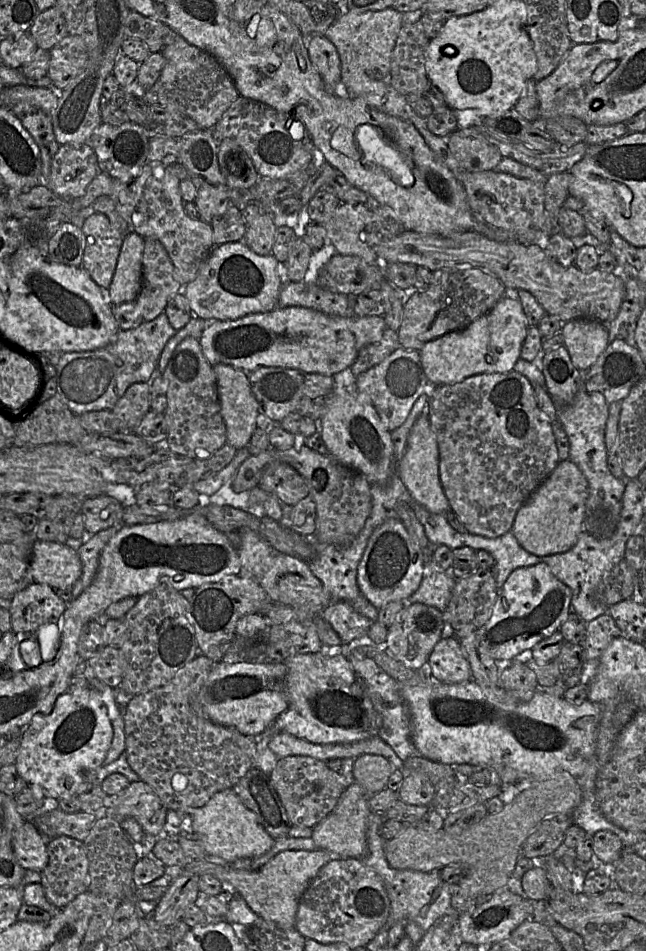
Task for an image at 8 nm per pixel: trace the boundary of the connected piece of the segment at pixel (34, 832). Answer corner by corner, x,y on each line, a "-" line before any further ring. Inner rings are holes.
27,820
15,832
12,847
17,862
24,868
41,872
48,863
48,840
38,831
32,820

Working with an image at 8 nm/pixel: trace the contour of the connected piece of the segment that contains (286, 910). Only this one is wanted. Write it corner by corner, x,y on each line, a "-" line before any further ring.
285,850
274,856
258,870
240,870
230,864
219,864
207,860
188,859
181,867
183,875
212,875
220,882
229,883
239,893
247,905
264,920
279,928
295,927
299,901
319,870
333,855
325,850

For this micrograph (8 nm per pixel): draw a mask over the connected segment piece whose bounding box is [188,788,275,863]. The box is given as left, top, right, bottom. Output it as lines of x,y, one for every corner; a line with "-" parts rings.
231,788
214,794
206,805
191,811
188,817
191,830
203,841
207,856
218,857
226,863
239,858
254,859
270,850
275,842

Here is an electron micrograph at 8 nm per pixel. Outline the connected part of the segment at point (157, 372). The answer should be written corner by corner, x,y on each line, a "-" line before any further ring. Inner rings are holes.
194,316
183,328
177,330
176,333
167,341
158,359
155,369
147,382
149,384
149,388
154,379
163,374
177,345
187,337
194,337
198,340
203,330
216,321
217,320
213,318
203,319

